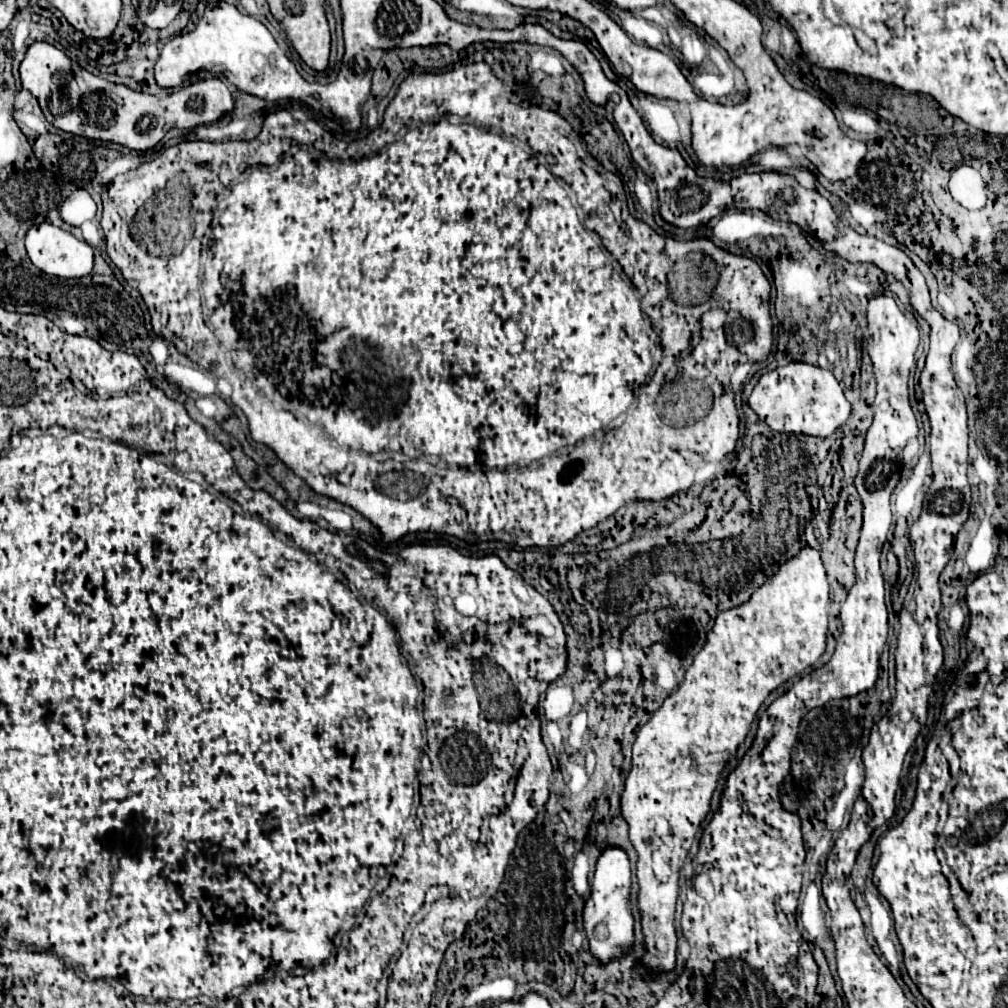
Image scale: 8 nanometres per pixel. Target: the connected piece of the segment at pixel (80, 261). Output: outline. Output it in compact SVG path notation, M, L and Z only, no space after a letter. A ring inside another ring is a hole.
M49 223L33 225L27 231L25 247L27 247L31 263L47 275L57 275L57 277L69 279L69 277L83 277L93 271L93 247L87 245L85 241L75 239L69 231L63 231L55 225L49 225Z

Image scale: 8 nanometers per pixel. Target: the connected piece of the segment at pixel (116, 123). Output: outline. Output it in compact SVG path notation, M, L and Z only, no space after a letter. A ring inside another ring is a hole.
M49 43L29 45L21 61L21 85L37 97L45 119L57 129L87 139L121 143L135 151L155 147L173 127L191 129L203 123L215 123L235 109L229 89L219 79L193 83L167 97L153 97L91 75Z

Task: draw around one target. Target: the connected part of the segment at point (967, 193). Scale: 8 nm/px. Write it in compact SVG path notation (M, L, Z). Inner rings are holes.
M969 165L957 167L953 171L951 181L949 181L949 191L951 191L953 199L957 203L961 203L965 209L973 209L973 207L979 209L979 205L985 207L985 203L987 203L985 181L979 175L979 171Z

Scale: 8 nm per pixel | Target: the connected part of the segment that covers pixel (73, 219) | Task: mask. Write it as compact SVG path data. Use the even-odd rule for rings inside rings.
M77 189L73 191L65 201L63 205L59 207L59 213L61 213L61 219L69 225L75 225L79 227L83 221L89 221L95 217L95 201L91 199L91 195L83 189Z

